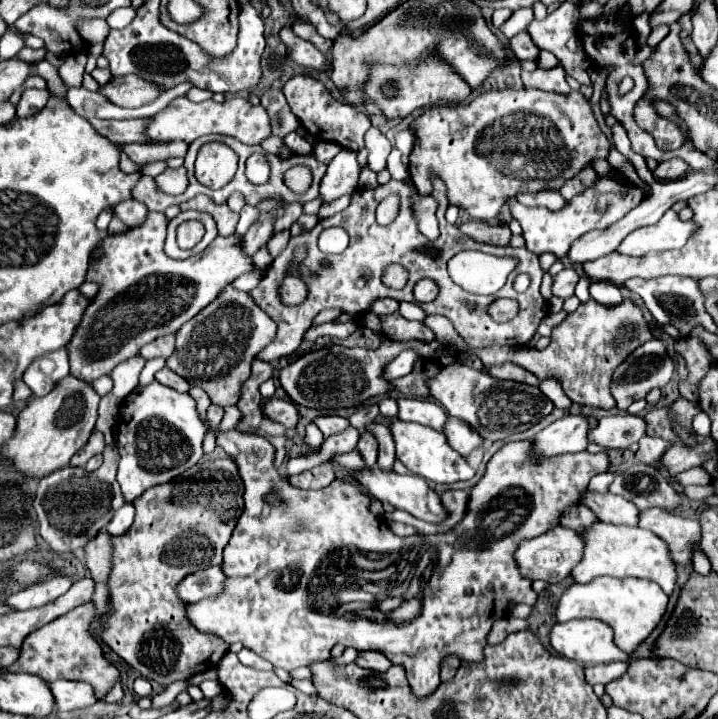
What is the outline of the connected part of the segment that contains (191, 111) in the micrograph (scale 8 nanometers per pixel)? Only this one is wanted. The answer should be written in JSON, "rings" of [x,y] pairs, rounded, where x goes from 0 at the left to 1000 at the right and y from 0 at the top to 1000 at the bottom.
{"rings":[[[327,132],[319,135],[319,140],[313,143],[299,143],[297,138],[283,143],[269,143],[260,135],[247,135],[227,154],[208,163],[202,171],[202,188],[210,196],[221,196],[221,199],[238,199],[247,193],[266,199],[280,188],[299,188],[299,185],[322,188],[344,202],[358,202],[366,193],[377,191],[377,168],[364,146],[355,149],[344,138]]]}

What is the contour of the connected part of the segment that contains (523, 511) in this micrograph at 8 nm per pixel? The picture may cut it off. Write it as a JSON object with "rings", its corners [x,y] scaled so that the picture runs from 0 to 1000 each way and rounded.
{"rings":[[[330,599],[305,602],[305,605],[302,605],[302,619],[308,619],[308,622],[313,624],[313,630],[327,641],[327,647],[330,647],[330,652],[333,652],[333,661],[336,661],[336,666],[338,666],[338,675],[341,675],[341,688],[338,688],[338,691],[341,691],[341,711],[338,711],[338,716],[336,716],[336,722],[333,722],[333,727],[330,727],[330,733],[327,733],[327,739],[325,739],[325,747],[322,747],[319,758],[316,758],[313,766],[311,766],[311,777],[313,777],[311,794],[313,794],[313,800],[316,800],[316,825],[308,828],[308,830],[302,830],[302,833],[286,833],[286,836],[277,836],[277,839],[263,841],[263,844],[260,844],[260,858],[263,858],[266,866],[269,866],[277,878],[283,878],[283,880],[299,880],[299,883],[305,883],[305,886],[308,886],[313,894],[319,894],[319,897],[336,892],[341,900],[352,903],[358,911],[364,911],[366,917],[377,919],[383,928],[397,930],[397,933],[408,933],[408,930],[411,930],[411,933],[405,936],[408,944],[433,944],[430,928],[419,928],[419,925],[436,925],[436,919],[455,919],[455,917],[458,917],[458,905],[464,903],[464,897],[467,897],[467,894],[475,894],[475,897],[481,897],[481,900],[531,905],[533,911],[542,914],[545,922],[553,922],[553,925],[558,925],[558,928],[564,930],[567,947],[570,947],[570,953],[575,955],[575,964],[578,964],[578,967],[589,969],[589,967],[603,964],[603,961],[609,958],[609,953],[611,953],[614,919],[617,919],[620,914],[636,911],[636,914],[639,914],[642,919],[648,919],[648,922],[656,922],[656,919],[667,922],[667,919],[673,919],[673,903],[675,903],[675,897],[678,897],[678,883],[681,883],[681,878],[684,878],[684,872],[687,872],[687,864],[703,858],[703,853],[706,853],[706,847],[709,847],[712,841],[720,841],[720,839],[745,841],[748,825],[740,819],[740,805],[726,803],[726,797],[723,797],[723,791],[720,791],[720,780],[717,780],[717,775],[714,775],[714,769],[720,766],[720,758],[723,758],[726,752],[731,752],[731,750],[751,747],[753,741],[762,741],[765,736],[776,733],[776,730],[779,730],[779,722],[781,722],[781,713],[784,713],[790,705],[795,705],[795,702],[806,702],[806,691],[809,691],[809,686],[818,680],[820,666],[823,666],[826,661],[843,658],[843,655],[845,655],[845,647],[848,647],[848,633],[845,633],[845,630],[820,630],[820,627],[792,630],[792,633],[776,633],[776,636],[759,636],[759,641],[748,641],[745,636],[737,636],[737,616],[740,616],[737,611],[734,611],[734,613],[720,613],[720,616],[703,616],[701,624],[695,624],[695,627],[684,636],[684,641],[678,644],[678,658],[675,658],[675,661],[670,663],[670,669],[656,680],[653,711],[650,711],[648,722],[645,722],[639,730],[634,730],[634,736],[628,736],[628,739],[614,741],[614,744],[606,747],[606,752],[609,752],[609,783],[606,783],[603,797],[600,797],[600,803],[597,803],[597,814],[600,814],[600,819],[611,822],[611,803],[614,803],[614,794],[617,794],[611,777],[617,775],[617,783],[620,783],[620,828],[614,828],[611,833],[606,830],[603,839],[586,839],[586,841],[589,841],[589,844],[586,844],[586,853],[584,853],[575,864],[567,864],[567,866],[558,866],[558,869],[547,869],[547,866],[536,866],[536,864],[533,864],[533,866],[517,864],[517,861],[500,858],[500,855],[494,855],[494,853],[467,853],[467,847],[469,847],[469,841],[472,841],[467,825],[469,825],[472,819],[483,819],[483,805],[481,805],[481,803],[483,803],[483,800],[481,800],[481,775],[486,772],[483,766],[500,766],[500,769],[547,769],[547,766],[556,766],[556,764],[561,761],[561,750],[553,747],[553,744],[542,736],[539,725],[531,722],[531,719],[525,719],[525,716],[519,716],[519,713],[514,711],[514,702],[511,702],[511,700],[517,700],[517,691],[508,688],[508,686],[506,686],[500,677],[494,677],[492,672],[475,669],[475,666],[467,666],[467,669],[461,669],[453,680],[442,680],[442,683],[422,683],[422,680],[414,680],[414,677],[403,675],[400,666],[389,663],[389,655],[383,652],[383,624],[380,624],[380,619],[377,619],[369,608],[364,608],[364,605],[330,602]]]}

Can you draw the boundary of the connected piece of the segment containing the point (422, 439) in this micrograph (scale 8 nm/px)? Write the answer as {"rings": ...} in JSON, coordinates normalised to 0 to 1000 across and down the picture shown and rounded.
{"rings":[[[545,583],[542,597],[545,597],[550,619],[553,619],[553,638],[558,638],[561,647],[572,658],[578,658],[595,669],[603,669],[603,672],[634,672],[634,669],[648,669],[648,666],[662,663],[662,652],[634,624],[628,624],[625,616],[620,616],[617,602],[581,591],[581,588],[564,588],[558,583]]]}

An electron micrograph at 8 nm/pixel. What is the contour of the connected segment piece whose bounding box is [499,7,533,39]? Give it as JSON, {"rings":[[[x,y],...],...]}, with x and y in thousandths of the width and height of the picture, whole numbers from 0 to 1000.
{"rings":[[[734,10],[734,13],[717,15],[717,18],[712,21],[712,26],[706,26],[695,40],[698,40],[698,46],[709,54],[709,51],[714,51],[714,49],[731,43],[740,29],[742,29],[742,13]]]}

